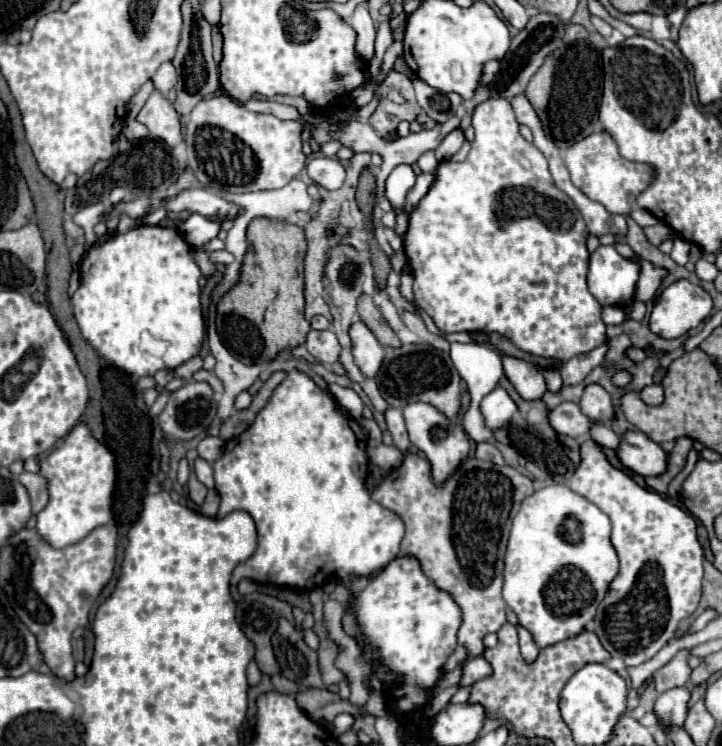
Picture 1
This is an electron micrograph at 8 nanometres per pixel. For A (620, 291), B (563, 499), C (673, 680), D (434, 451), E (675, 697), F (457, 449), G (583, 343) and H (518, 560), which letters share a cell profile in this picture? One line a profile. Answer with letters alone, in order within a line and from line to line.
A
B H
C
D F
E
G

